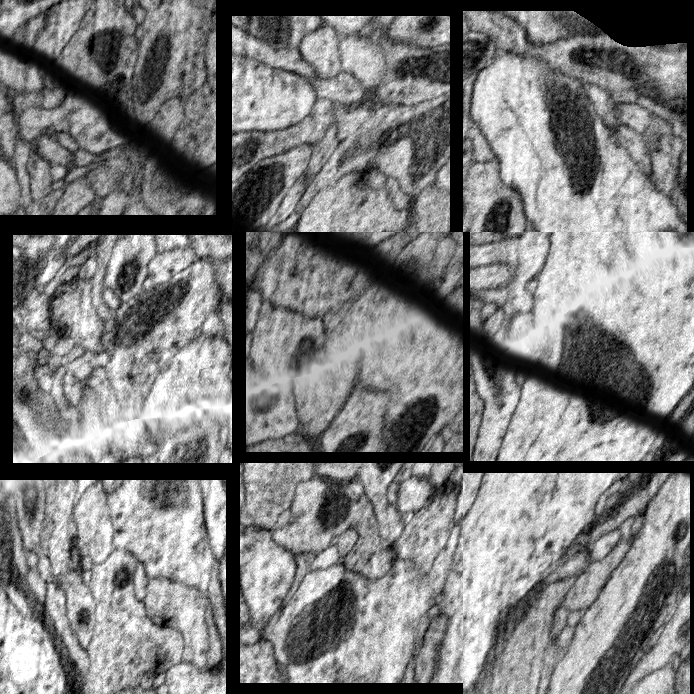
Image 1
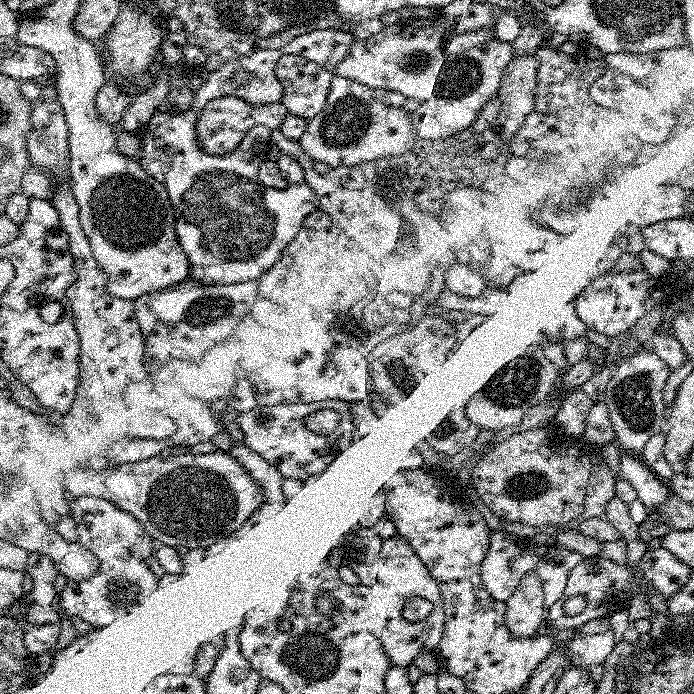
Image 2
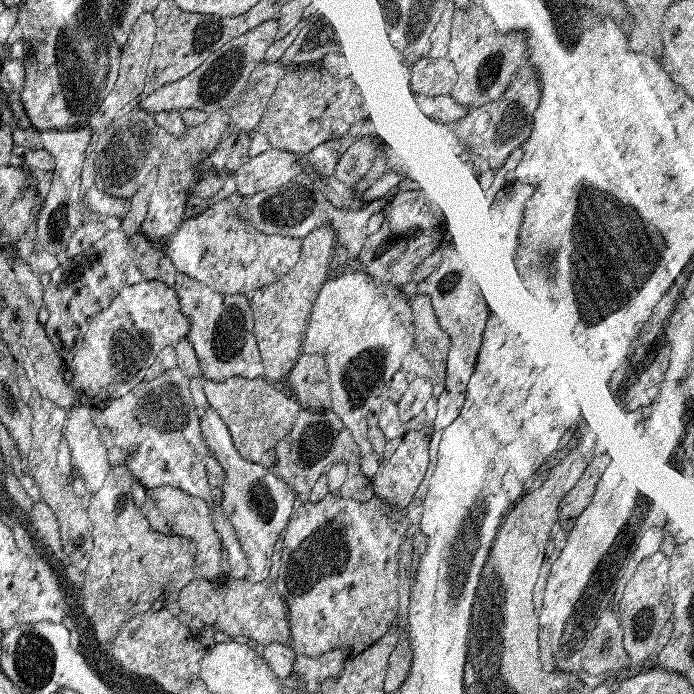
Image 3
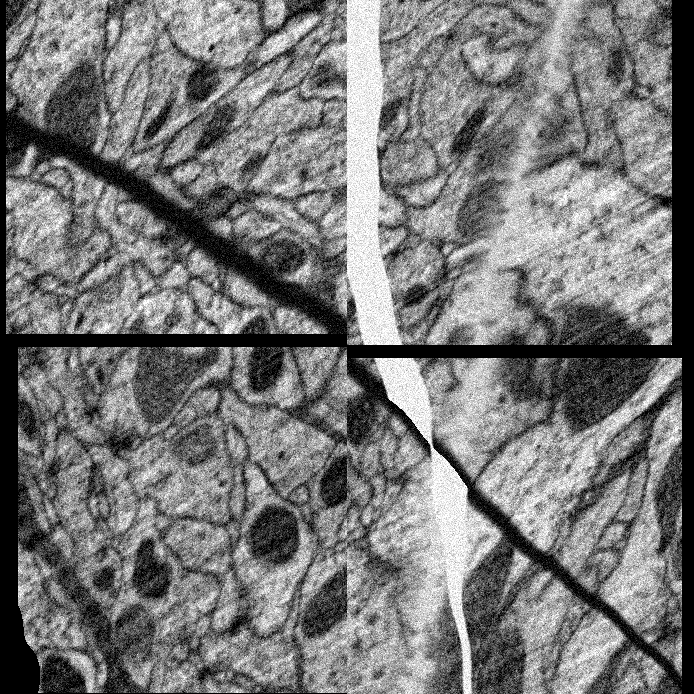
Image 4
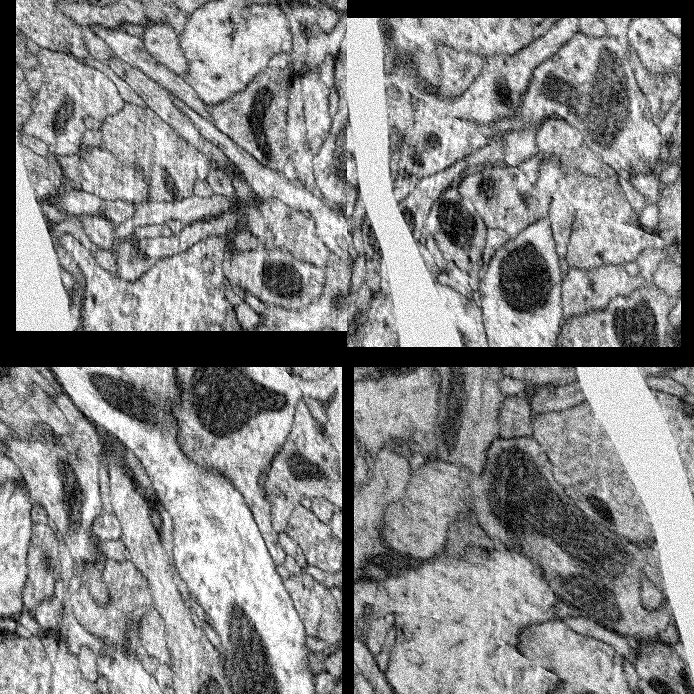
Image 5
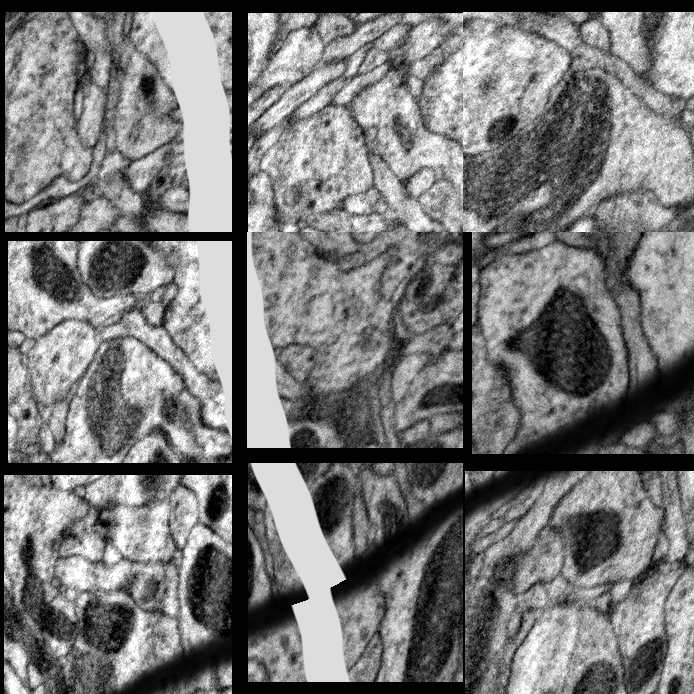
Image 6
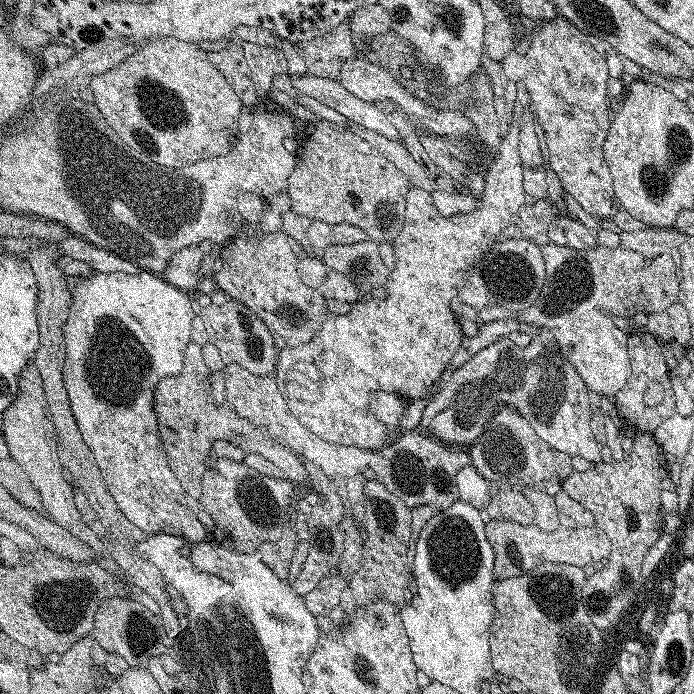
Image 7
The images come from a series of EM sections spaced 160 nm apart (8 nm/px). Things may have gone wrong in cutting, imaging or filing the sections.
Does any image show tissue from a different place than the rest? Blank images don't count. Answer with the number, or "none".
2

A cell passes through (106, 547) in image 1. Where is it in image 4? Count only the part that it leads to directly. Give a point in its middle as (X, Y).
(123, 501)

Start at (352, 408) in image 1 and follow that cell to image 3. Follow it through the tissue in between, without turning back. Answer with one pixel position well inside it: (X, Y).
(309, 381)

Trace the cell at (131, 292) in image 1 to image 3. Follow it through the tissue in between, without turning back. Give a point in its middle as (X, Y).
(63, 211)

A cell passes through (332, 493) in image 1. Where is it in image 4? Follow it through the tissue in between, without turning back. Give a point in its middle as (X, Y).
(344, 479)

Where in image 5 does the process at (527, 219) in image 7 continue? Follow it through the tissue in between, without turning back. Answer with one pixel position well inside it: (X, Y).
(291, 231)

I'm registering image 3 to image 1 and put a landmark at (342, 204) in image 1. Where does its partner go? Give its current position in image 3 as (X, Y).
(317, 77)

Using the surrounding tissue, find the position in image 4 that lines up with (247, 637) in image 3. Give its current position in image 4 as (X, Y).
(266, 674)

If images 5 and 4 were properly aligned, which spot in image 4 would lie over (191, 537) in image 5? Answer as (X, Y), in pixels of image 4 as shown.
(528, 520)

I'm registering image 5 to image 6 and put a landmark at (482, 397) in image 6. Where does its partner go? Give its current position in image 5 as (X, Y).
(292, 468)

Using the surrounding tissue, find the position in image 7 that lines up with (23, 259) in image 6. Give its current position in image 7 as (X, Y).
(589, 267)

